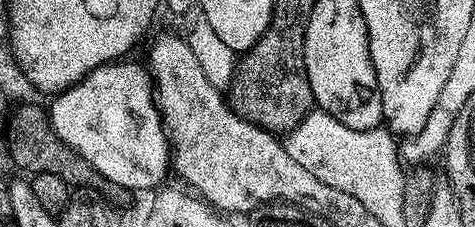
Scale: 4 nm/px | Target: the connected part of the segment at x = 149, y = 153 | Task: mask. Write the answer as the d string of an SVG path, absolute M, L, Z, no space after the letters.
M130 61L97 66L75 86L53 95L54 103L48 106L48 113L56 136L88 160L100 176L131 192L153 191L166 182L172 151L166 128L160 121L150 71L145 65L136 66Z

